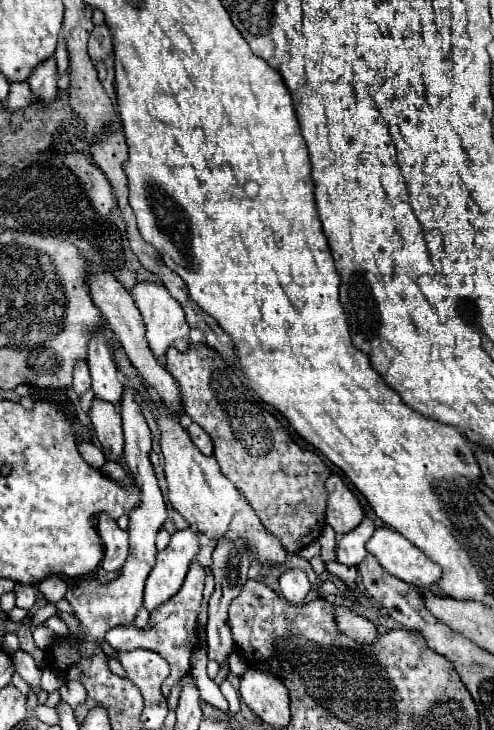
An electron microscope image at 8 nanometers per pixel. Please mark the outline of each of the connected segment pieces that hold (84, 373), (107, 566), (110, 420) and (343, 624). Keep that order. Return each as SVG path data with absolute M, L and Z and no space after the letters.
M78 362L74 366L74 392L82 396L90 388L90 370L86 362Z
M100 514L98 518L98 534L104 544L104 558L100 568L104 570L120 570L128 556L128 532L120 530L116 520L108 514Z
M94 400L92 410L90 410L90 420L92 420L94 434L102 446L106 460L120 462L124 436L122 436L122 418L116 412L116 408L108 402Z
M334 606L334 614L336 614L338 628L350 638L358 640L360 644L372 644L376 640L378 632L370 620L354 614L350 608L344 608L344 606Z

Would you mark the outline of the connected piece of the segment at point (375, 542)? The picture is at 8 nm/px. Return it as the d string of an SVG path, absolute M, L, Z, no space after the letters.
M386 526L374 530L374 536L366 542L366 550L382 564L388 574L418 588L436 584L442 574L440 566L432 562L420 548Z

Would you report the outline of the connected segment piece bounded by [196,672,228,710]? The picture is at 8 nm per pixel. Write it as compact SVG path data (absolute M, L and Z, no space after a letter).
M198 672L198 674L196 674L196 680L198 680L200 698L202 698L204 702L208 702L208 704L212 704L212 706L216 706L216 708L220 708L220 710L228 710L228 702L226 702L226 698L222 696L218 684L216 684L214 680L210 680L210 678L206 676L206 672Z

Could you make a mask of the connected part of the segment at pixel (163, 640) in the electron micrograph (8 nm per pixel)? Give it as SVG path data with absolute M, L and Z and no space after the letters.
M192 562L186 574L186 580L182 584L182 588L178 590L176 596L172 596L168 602L164 602L160 608L156 608L154 612L150 612L150 622L146 630L138 630L134 626L126 626L126 628L112 628L106 634L106 642L118 650L118 652L130 652L134 648L144 648L144 650L154 650L160 656L164 656L168 660L172 674L162 685L162 694L167 699L171 689L182 678L188 674L190 670L190 656L192 650L198 644L198 634L196 634L196 622L198 622L198 612L200 612L200 604L202 604L202 588L204 588L204 578L206 572L202 568L200 562Z

